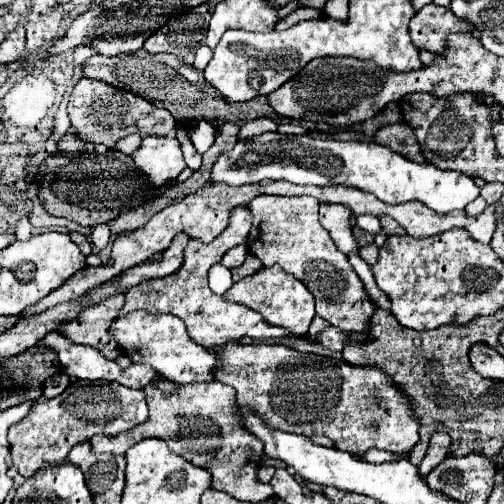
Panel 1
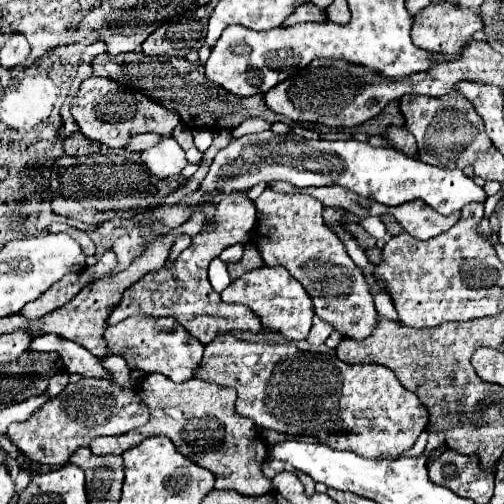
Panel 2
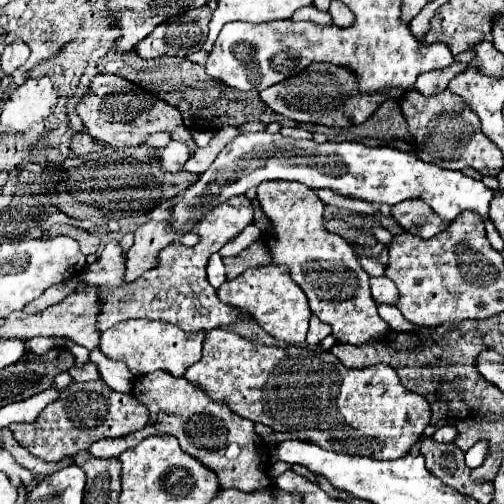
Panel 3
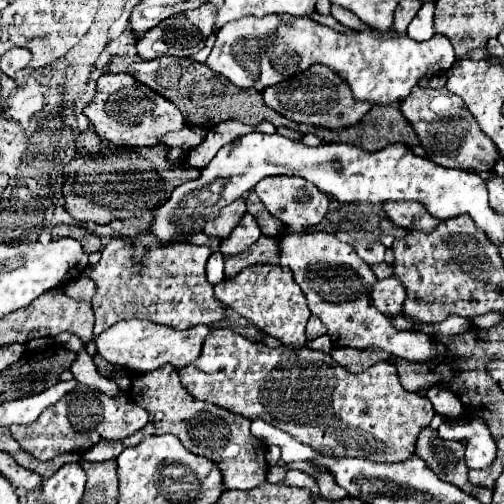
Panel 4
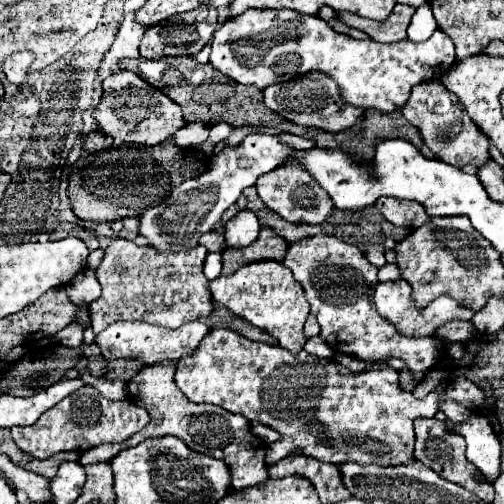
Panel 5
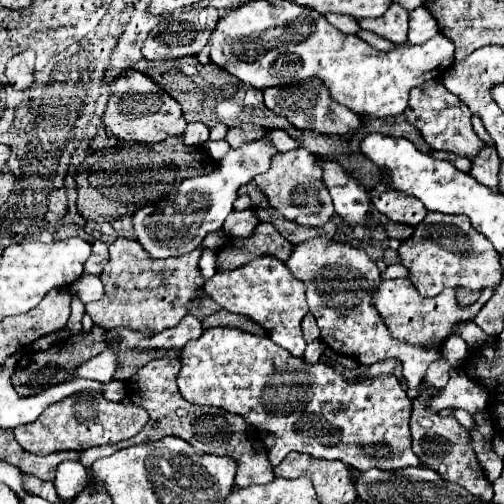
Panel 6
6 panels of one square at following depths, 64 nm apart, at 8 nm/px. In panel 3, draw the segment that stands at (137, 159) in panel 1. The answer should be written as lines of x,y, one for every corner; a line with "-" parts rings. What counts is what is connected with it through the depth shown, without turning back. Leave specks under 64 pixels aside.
172,140
168,146
152,150
150,156
160,162
162,172
180,172
188,160
188,148
182,142

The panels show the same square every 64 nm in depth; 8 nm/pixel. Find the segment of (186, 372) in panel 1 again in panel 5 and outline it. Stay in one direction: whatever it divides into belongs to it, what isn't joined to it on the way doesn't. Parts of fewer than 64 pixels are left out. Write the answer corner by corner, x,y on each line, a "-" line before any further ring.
118,321
106,328
104,332
100,332
94,342
100,346
100,352
106,360
118,360
118,358
126,358
126,360
138,360
144,366
152,366
164,360
180,360
184,356
190,356
196,352
200,340
206,336
210,328
200,322
188,322
184,326
177,329
167,329
164,327
153,326
142,322

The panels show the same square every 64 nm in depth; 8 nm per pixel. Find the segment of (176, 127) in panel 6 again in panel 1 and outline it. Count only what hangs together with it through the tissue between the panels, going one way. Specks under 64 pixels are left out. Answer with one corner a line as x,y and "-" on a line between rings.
82,78
72,94
70,94
70,102
68,102
68,118
72,124
74,134
84,140
84,142
100,142
106,146
116,144
120,138
128,136
128,134
140,134
140,136
148,136
148,134
174,134
176,130
176,120
172,120
172,114
164,108
156,108
154,104
148,104
148,100
142,100
140,96
126,92
126,90
118,90
112,86
104,86
98,80
88,80

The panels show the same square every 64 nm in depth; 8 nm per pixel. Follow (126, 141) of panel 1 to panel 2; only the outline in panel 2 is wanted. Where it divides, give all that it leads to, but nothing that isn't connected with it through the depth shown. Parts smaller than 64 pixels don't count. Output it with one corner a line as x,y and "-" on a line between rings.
136,134
130,138
130,142
124,146
126,150
144,150
144,148
150,148
156,140
160,140
160,136
156,134

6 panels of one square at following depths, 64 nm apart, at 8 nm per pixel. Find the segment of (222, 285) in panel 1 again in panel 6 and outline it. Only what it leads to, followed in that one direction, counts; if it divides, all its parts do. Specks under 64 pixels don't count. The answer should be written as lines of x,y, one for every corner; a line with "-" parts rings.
204,250
204,256
200,258
200,272
206,280
212,278
218,272
216,270
216,252
214,250

